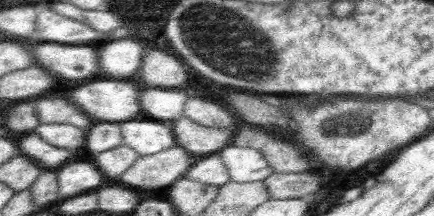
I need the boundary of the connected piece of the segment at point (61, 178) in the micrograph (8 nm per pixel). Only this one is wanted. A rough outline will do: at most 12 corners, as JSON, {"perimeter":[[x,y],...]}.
{"perimeter":[[92,162],[57,168],[58,198],[72,198],[102,186]]}

